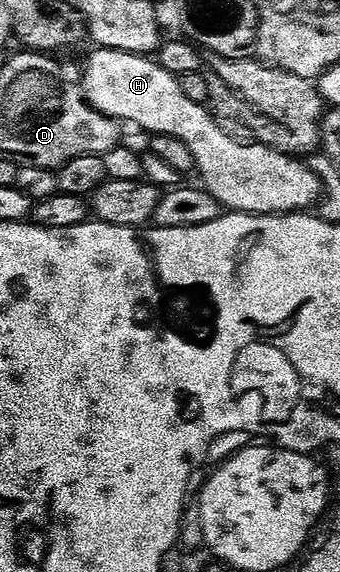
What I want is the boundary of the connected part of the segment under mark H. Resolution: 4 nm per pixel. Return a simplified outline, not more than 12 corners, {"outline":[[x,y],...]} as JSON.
{"outline":[[89,54],[88,105],[186,142],[225,209],[300,214],[303,159],[234,142],[155,59]]}

